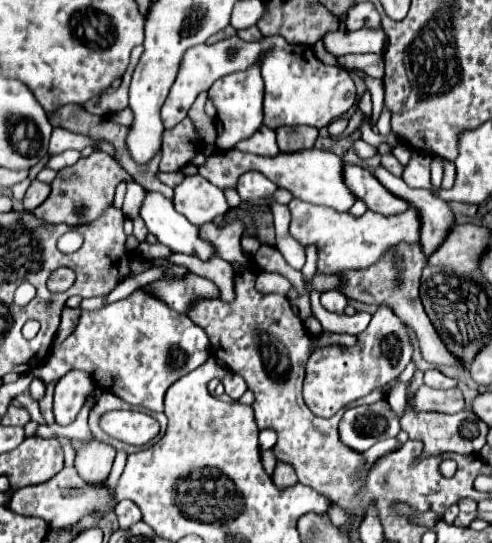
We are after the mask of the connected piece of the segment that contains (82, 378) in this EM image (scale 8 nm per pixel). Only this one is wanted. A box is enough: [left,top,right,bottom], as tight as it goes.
[55,370,95,424]

